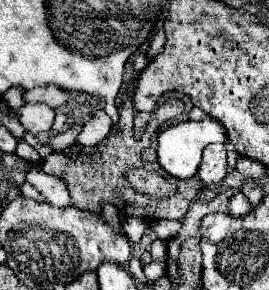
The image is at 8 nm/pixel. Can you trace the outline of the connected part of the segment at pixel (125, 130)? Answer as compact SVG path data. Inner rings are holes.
M122 101L120 103L120 121L118 121L118 133L116 135L108 135L98 147L80 147L80 151L84 151L82 155L70 159L64 157L62 153L52 153L44 163L42 163L42 171L50 173L54 177L60 177L62 181L66 181L72 203L78 209L84 211L96 211L102 213L102 201L112 203L122 217L130 217L136 215L140 219L180 219L186 215L190 201L198 195L200 191L200 179L192 177L192 179L182 179L176 181L176 195L168 197L168 199L154 199L150 195L142 195L136 193L134 189L128 187L128 183L124 181L124 173L130 167L143 167L144 162L140 153L144 145L142 139L138 143L135 141L134 129L132 129L132 119L134 119L134 105L132 101ZM182 205L182 207L178 207Z

